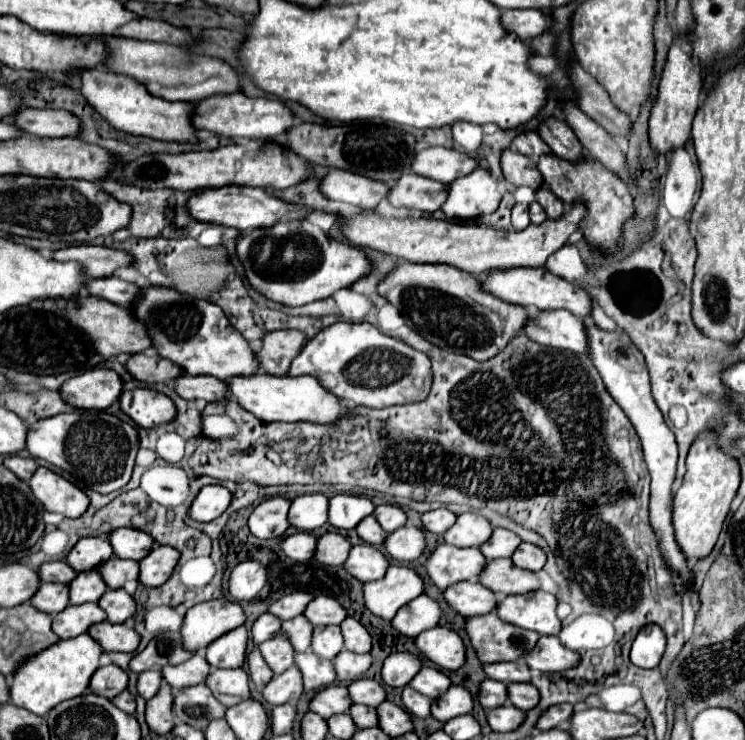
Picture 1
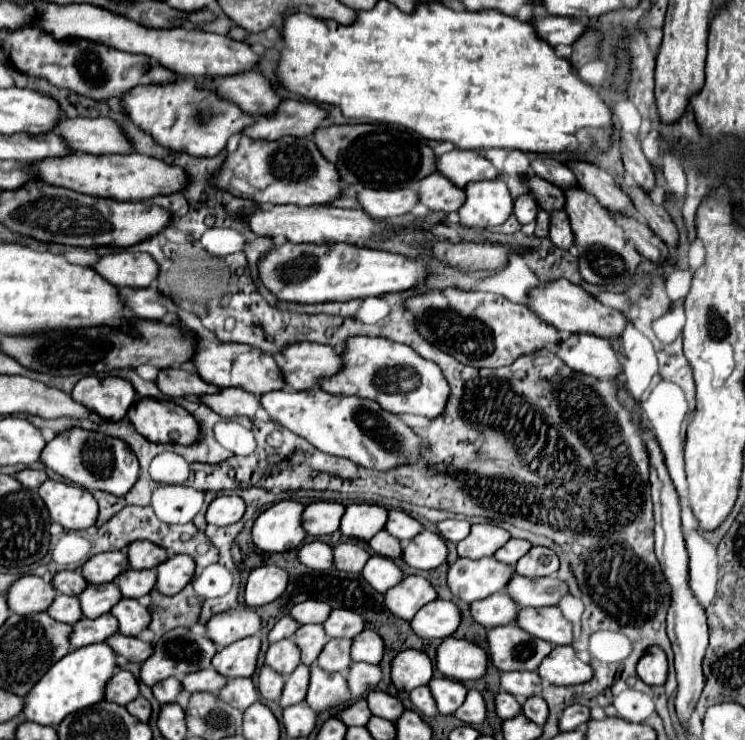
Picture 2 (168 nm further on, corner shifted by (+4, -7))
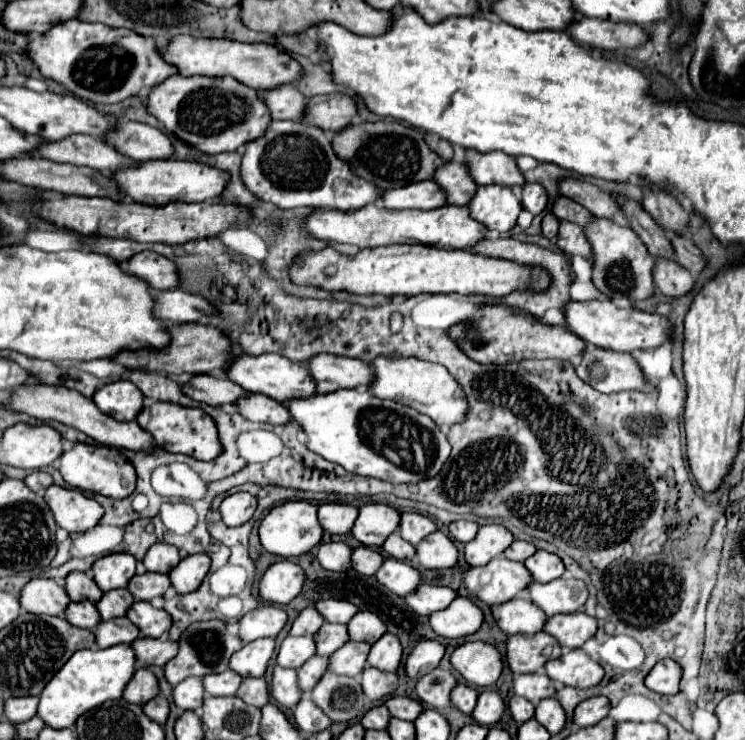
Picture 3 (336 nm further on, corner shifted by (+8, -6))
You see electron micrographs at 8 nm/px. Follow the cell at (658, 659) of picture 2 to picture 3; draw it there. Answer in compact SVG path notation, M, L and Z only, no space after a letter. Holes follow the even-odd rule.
M662 660L646 676L646 686L658 694L678 694L680 678L682 678L682 666L674 660Z

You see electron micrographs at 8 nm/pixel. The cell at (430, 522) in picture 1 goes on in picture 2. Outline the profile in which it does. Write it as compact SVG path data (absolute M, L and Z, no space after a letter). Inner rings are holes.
M446 519L438 523L438 531L446 541L462 541L470 533L470 523L466 519Z

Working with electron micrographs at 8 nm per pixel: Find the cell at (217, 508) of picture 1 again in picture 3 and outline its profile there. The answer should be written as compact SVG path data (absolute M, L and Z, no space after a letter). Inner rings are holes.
M236 492L236 494L228 496L228 498L224 498L224 502L220 506L222 522L226 526L246 524L254 516L256 506L258 506L256 496L252 496L248 492Z

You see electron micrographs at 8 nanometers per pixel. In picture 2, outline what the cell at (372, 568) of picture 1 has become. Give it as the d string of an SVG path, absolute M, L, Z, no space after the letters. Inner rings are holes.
M372 555L364 569L362 569L362 577L378 591L384 593L386 589L394 587L400 579L402 579L402 571L394 565L392 559L380 557L380 555Z

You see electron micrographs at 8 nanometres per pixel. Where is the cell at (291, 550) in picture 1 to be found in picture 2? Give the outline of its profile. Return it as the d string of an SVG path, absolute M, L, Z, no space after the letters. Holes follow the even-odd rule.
M322 541L306 543L298 549L298 561L310 569L330 569L332 567L332 549Z

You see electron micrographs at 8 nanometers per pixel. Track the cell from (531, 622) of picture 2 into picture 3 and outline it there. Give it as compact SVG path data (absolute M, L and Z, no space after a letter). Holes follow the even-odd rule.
M582 612L558 614L546 622L544 630L552 634L566 650L572 650L572 648L580 648L586 640L594 638L598 630L598 622L596 618Z

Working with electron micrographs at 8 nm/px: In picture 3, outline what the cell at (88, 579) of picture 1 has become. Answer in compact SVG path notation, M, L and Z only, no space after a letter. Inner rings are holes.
M118 588L118 590L110 590L102 596L100 602L96 602L100 614L102 614L102 620L110 620L110 618L120 618L120 616L126 616L128 608L132 606L134 602L134 596L124 590L124 588Z

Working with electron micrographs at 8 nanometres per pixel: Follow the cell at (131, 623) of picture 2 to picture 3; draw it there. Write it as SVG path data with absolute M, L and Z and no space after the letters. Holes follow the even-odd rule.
M134 602L132 608L128 610L128 618L148 638L160 638L160 636L168 634L170 626L172 626L170 614L166 614L166 610L154 608L150 602Z

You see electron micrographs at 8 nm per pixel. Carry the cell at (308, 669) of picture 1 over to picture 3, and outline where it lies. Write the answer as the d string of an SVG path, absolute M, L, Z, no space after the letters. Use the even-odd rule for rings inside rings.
M328 670L312 690L312 700L334 722L352 722L366 712L366 696L358 678L338 676Z

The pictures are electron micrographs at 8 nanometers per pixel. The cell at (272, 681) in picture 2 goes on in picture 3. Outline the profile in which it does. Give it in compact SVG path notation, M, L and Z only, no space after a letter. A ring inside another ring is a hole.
M276 666L270 688L272 688L272 696L278 700L278 704L282 704L286 708L294 708L302 698L296 670Z

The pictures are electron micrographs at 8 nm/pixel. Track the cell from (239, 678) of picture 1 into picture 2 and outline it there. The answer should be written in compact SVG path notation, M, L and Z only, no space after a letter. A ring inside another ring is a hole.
M246 677L230 679L226 683L226 687L222 687L222 691L218 691L216 695L224 703L230 703L232 707L236 707L240 711L248 709L252 703L258 701L258 691L256 691L252 679L246 679Z

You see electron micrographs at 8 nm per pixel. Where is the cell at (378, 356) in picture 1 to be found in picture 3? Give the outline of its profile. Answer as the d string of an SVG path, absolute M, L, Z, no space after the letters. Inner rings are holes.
M376 358L370 366L376 374L376 380L370 384L368 390L378 398L388 398L404 406L412 406L414 410L430 416L442 428L466 420L466 394L462 394L462 388L444 366L422 362L418 358Z

